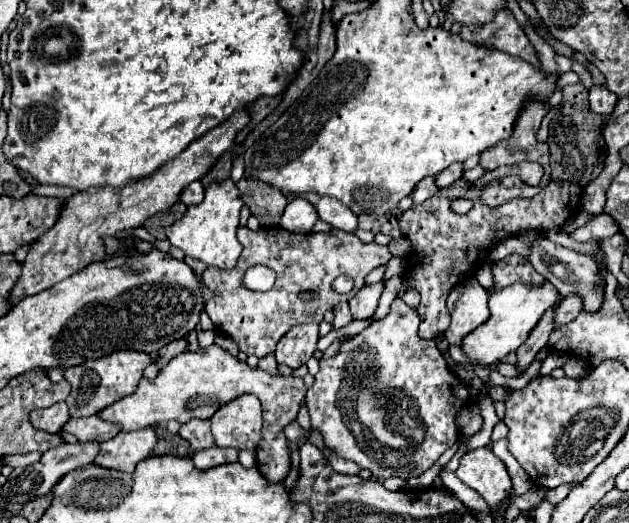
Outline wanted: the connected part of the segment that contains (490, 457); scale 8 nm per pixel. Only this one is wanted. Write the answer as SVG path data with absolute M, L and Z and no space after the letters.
M476 448L466 452L460 458L456 474L466 486L476 490L488 506L502 502L512 488L512 480L504 462L496 458L490 448Z

